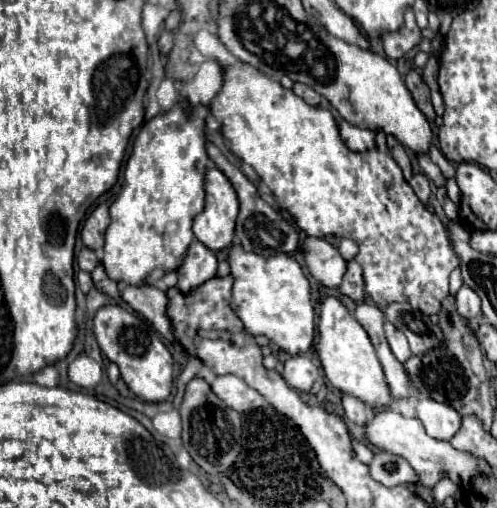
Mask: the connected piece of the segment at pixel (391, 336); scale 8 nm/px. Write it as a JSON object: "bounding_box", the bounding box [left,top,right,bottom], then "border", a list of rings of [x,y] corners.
{"bounding_box":[384,323,412,363],"border":[[[384,323],[384,331],[386,331],[386,339],[390,343],[390,349],[394,353],[394,357],[404,363],[412,353],[410,353],[410,347],[408,347],[408,341],[404,337],[404,333],[400,333],[392,323]]]}

